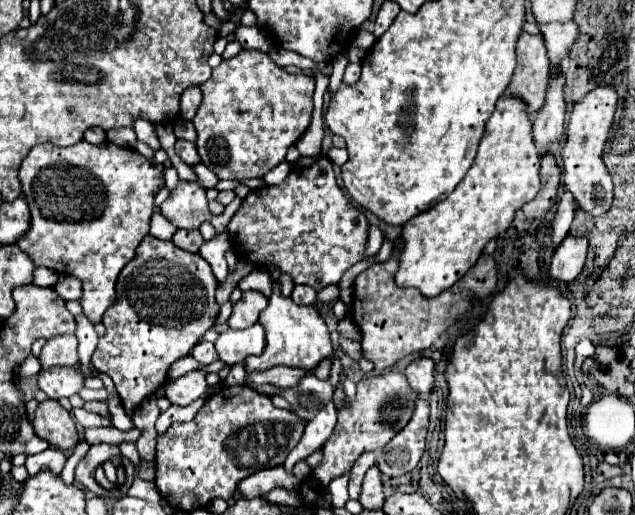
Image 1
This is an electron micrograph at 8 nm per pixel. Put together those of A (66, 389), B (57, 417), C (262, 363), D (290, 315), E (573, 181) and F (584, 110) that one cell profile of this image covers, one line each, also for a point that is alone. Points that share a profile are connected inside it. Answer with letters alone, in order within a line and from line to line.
A
B
C D
E F

